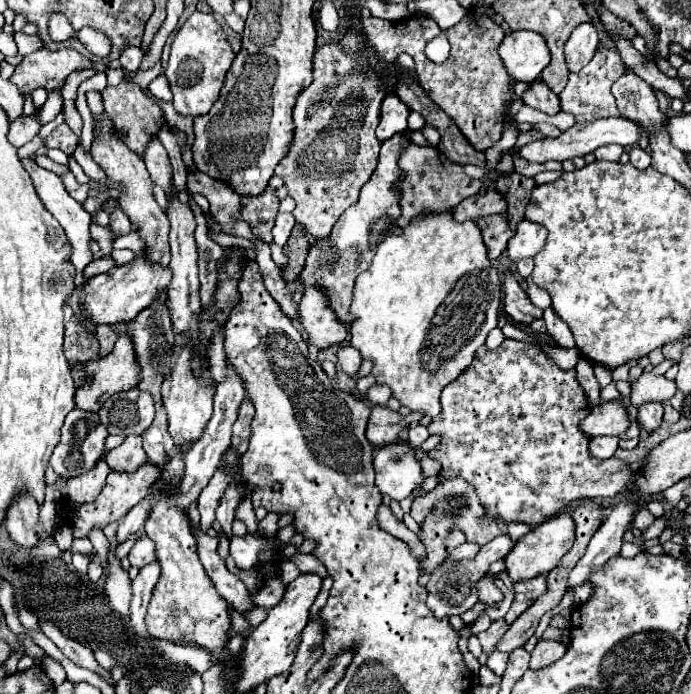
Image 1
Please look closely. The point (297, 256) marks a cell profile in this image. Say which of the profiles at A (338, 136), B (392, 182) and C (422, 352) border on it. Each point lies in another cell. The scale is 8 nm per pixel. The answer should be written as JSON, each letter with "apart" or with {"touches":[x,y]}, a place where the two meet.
{"A":{"touches":[303,231]},"B":{"touches":[305,259]},"C":"apart"}

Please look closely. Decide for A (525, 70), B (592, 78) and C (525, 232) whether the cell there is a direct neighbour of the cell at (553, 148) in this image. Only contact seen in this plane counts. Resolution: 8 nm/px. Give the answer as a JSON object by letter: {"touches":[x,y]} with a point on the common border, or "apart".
{"A":"apart","B":{"touches":[597,119]},"C":"apart"}

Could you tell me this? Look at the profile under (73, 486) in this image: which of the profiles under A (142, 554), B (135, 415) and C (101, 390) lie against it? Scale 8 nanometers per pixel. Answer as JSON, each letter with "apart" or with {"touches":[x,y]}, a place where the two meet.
{"A":"apart","B":"apart","C":"apart"}

